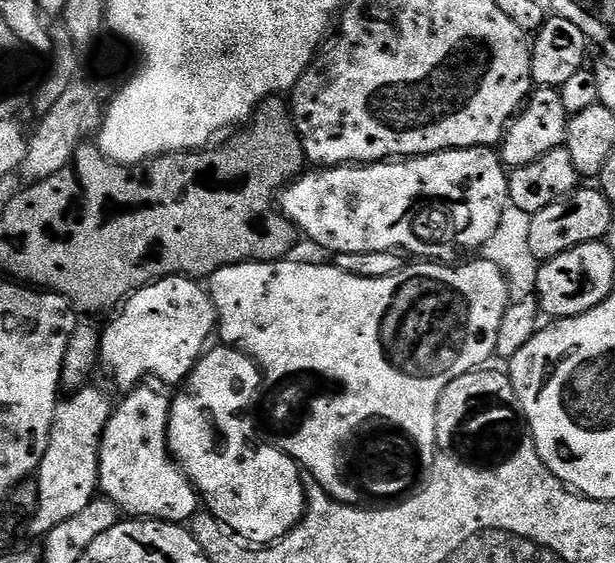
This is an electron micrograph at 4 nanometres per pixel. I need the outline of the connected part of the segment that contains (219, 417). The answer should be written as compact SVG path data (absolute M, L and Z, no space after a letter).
M223 345L214 347L205 350L204 354L196 362L196 368L188 374L188 378L184 380L182 386L177 390L181 391L177 393L176 399L174 395L174 398L171 400L172 409L168 418L168 450L171 451L172 458L179 463L180 468L187 475L192 486L195 487L196 494L200 496L203 506L207 508L219 523L224 524L232 532L233 536L239 537L252 545L271 545L284 538L284 536L289 535L304 517L306 492L304 493L304 483L300 480L300 467L295 463L297 460L293 456L274 449L269 443L264 442L254 430L251 414L256 406L256 400L262 391L262 372L260 368L257 367L250 356L243 355L242 352L234 350L233 347Z

